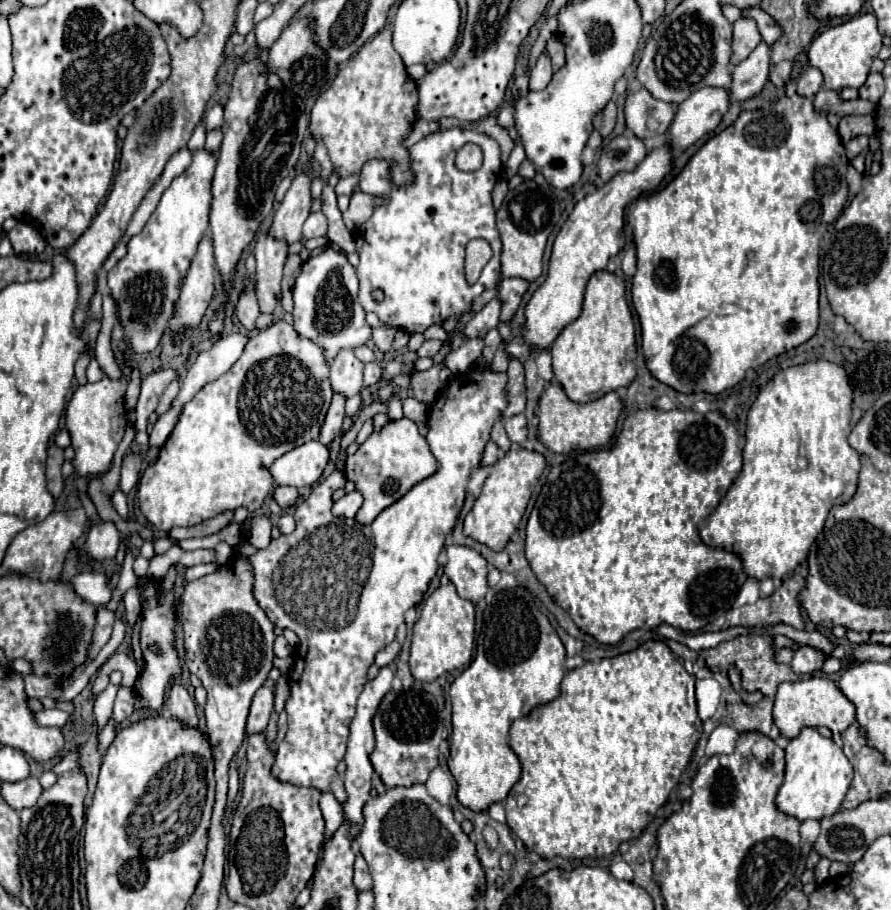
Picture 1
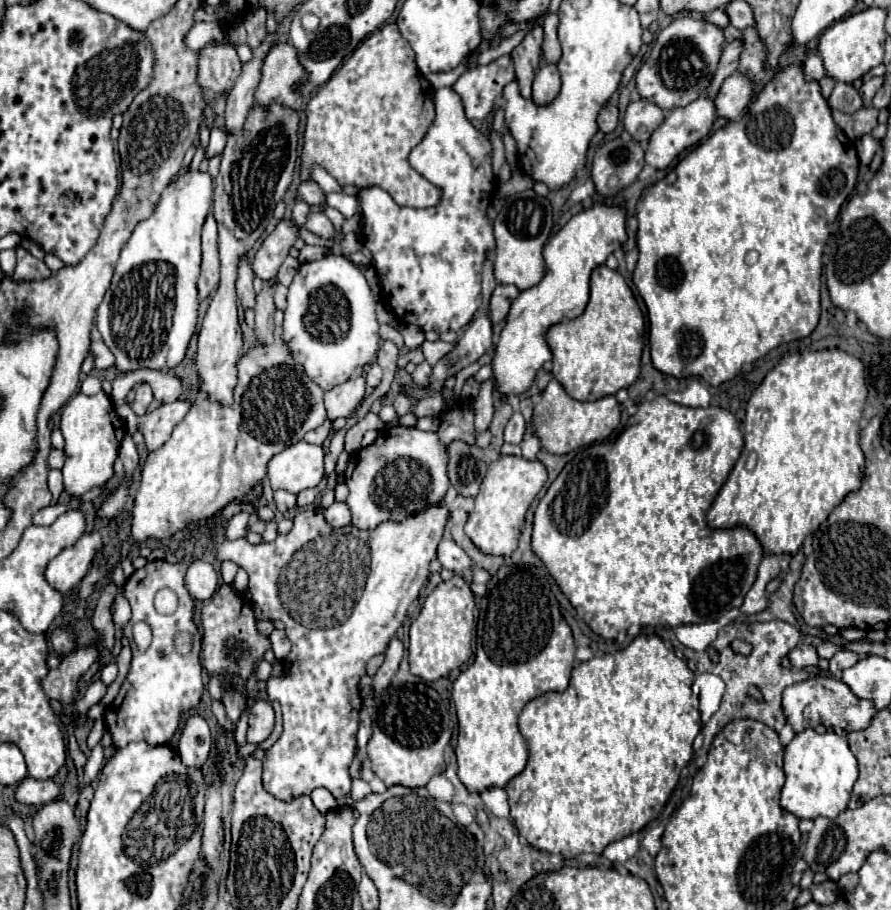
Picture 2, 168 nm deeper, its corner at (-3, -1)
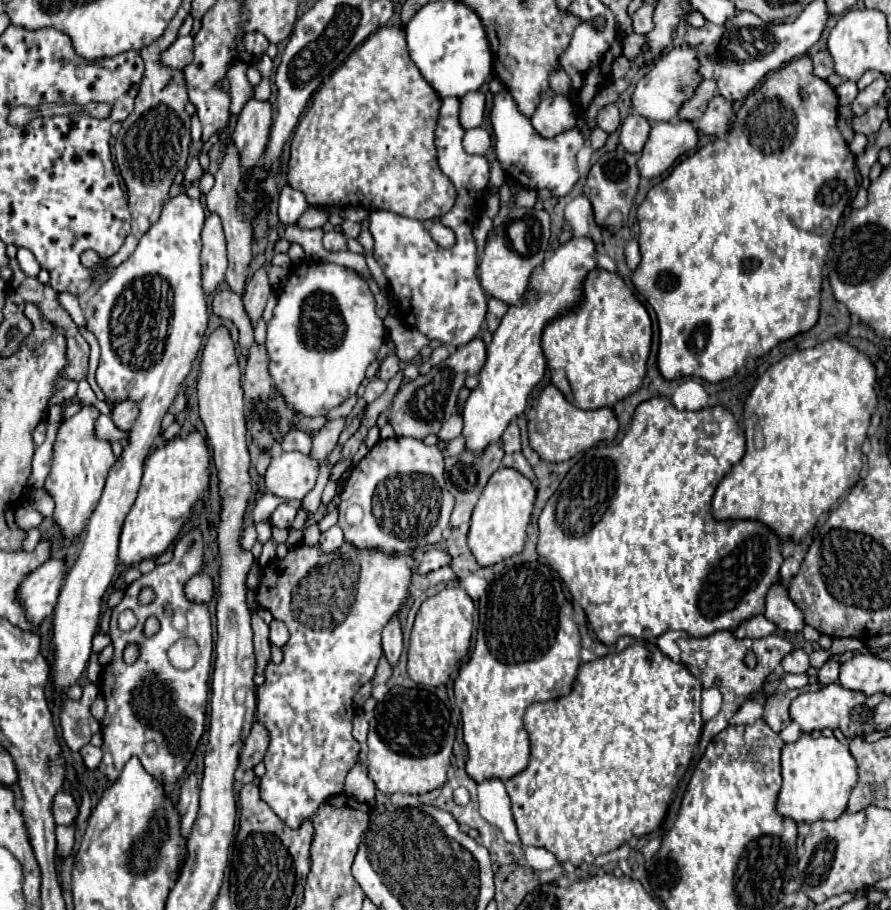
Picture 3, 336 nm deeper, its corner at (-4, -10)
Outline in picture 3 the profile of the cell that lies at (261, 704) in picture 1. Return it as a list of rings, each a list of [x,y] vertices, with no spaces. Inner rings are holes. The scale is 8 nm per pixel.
[[[253,722],[251,734],[247,736],[243,750],[241,750],[241,760],[239,760],[239,770],[247,770],[253,768],[255,764],[259,764],[269,748],[269,732],[261,722]]]

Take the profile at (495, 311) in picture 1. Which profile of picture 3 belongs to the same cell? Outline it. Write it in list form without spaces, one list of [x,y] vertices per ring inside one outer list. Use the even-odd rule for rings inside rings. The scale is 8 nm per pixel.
[[[473,338],[469,344],[459,346],[447,360],[433,366],[429,374],[417,376],[415,380],[407,380],[401,384],[397,396],[391,404],[391,426],[395,436],[411,436],[423,440],[427,434],[437,434],[443,422],[455,412],[459,392],[465,384],[467,376],[477,376],[487,360],[487,346],[481,338]]]

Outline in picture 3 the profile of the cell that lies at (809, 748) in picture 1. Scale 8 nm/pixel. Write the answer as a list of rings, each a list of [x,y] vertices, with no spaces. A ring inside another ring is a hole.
[[[801,734],[797,742],[783,746],[781,774],[783,786],[777,800],[777,812],[795,822],[813,824],[817,820],[837,820],[845,812],[849,794],[857,784],[857,762],[851,756],[849,746],[841,744],[835,736],[811,738],[811,734]]]

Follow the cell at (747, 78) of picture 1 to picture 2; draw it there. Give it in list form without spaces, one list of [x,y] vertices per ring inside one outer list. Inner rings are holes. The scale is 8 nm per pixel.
[[[734,73],[722,83],[718,95],[714,97],[716,115],[728,121],[736,121],[744,111],[744,107],[750,103],[750,99],[752,99],[752,81],[740,73]]]

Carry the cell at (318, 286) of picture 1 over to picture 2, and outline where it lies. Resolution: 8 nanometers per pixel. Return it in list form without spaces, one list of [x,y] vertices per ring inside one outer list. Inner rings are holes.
[[[328,253],[318,261],[300,265],[286,295],[282,339],[310,381],[330,391],[348,381],[356,367],[374,363],[380,347],[378,329],[376,301],[354,263]]]

